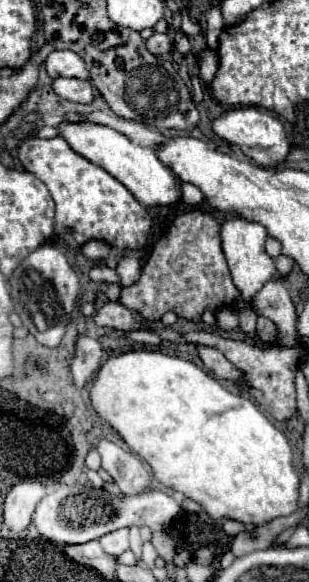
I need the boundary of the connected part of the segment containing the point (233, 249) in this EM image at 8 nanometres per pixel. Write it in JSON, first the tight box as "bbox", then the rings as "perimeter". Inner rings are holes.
{"bbox":[222,218,282,308],"perimeter":[[[232,218],[222,226],[222,250],[224,256],[228,260],[228,268],[232,274],[232,280],[236,284],[236,288],[240,290],[240,296],[234,298],[232,306],[234,308],[248,308],[250,300],[254,298],[254,294],[258,290],[262,290],[262,286],[270,280],[282,280],[282,274],[278,272],[278,268],[274,266],[272,258],[266,254],[264,250],[264,242],[266,242],[266,230],[264,226],[256,224],[256,222],[248,222],[244,218]]]}

